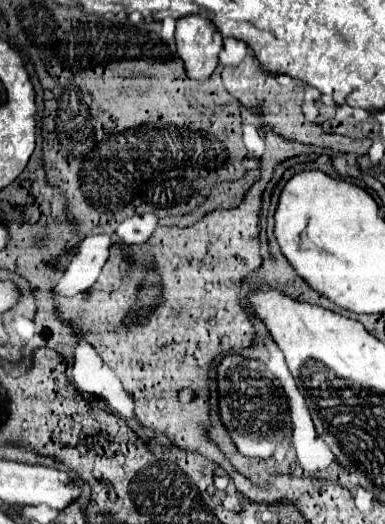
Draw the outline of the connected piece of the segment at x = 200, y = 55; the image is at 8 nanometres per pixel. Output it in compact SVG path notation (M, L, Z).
M183 16L177 20L175 42L187 74L195 80L209 78L219 64L219 50L223 46L221 32L205 16Z

